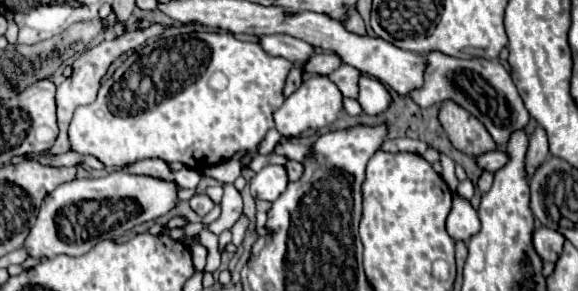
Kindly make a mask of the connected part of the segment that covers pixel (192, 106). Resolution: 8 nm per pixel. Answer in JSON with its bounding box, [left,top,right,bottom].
[70,32,292,171]

